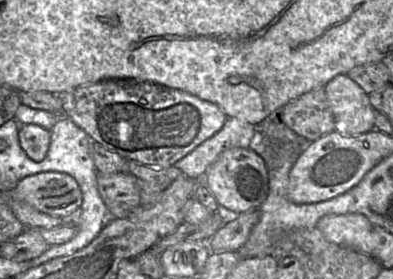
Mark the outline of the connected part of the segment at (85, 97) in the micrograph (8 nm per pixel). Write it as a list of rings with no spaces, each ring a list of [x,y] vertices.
[[[106,79],[55,93],[62,100],[62,113],[84,130],[94,142],[141,165],[168,168],[185,157],[224,126],[227,116],[219,107],[188,92],[149,81]]]

